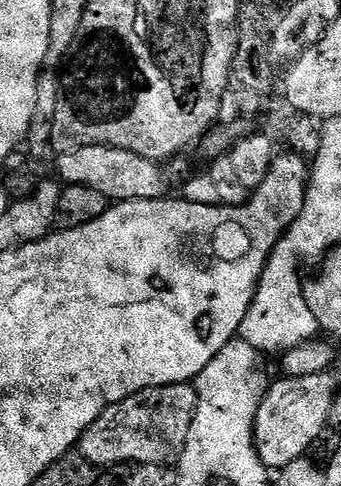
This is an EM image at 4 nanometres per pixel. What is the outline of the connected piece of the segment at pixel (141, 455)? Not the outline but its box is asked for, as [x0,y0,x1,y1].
[78,383,197,468]

